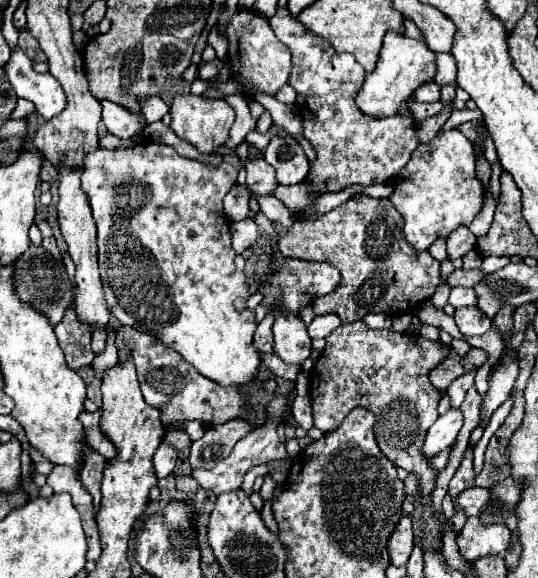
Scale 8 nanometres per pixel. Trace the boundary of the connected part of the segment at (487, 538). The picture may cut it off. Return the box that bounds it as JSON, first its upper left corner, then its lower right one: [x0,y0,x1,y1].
[458,517,510,561]

